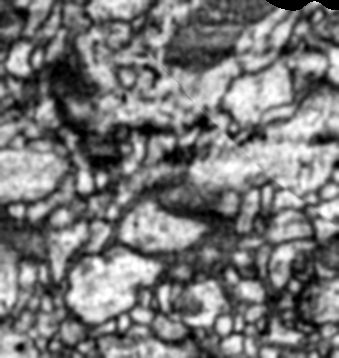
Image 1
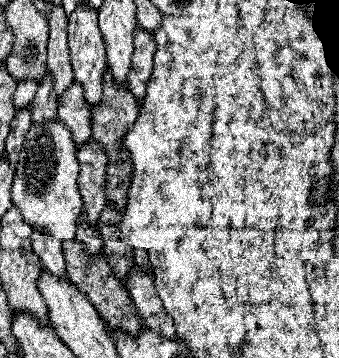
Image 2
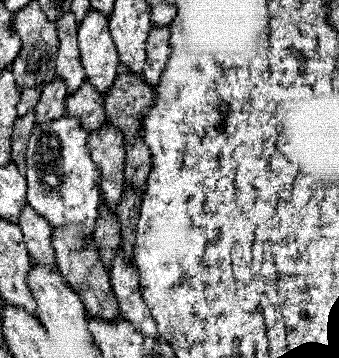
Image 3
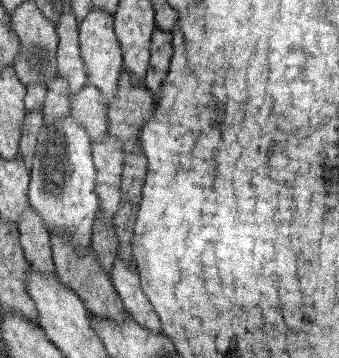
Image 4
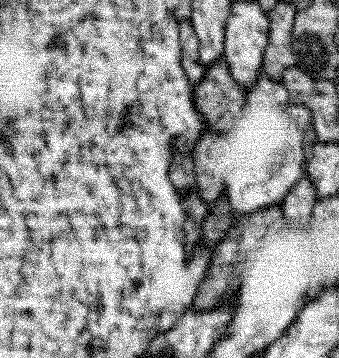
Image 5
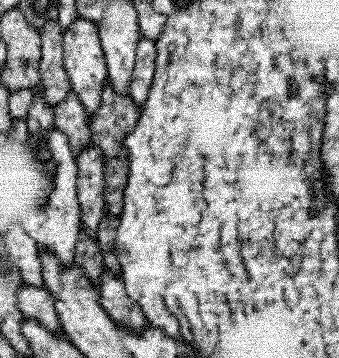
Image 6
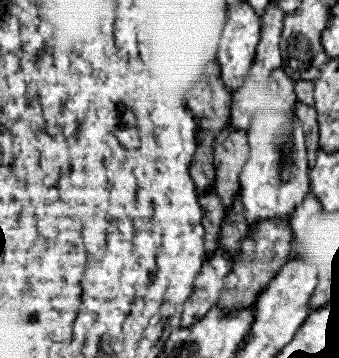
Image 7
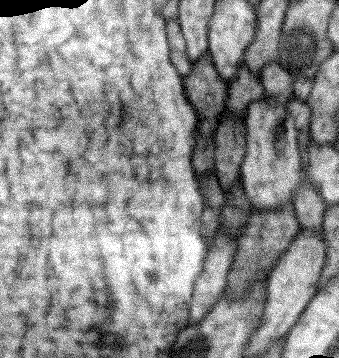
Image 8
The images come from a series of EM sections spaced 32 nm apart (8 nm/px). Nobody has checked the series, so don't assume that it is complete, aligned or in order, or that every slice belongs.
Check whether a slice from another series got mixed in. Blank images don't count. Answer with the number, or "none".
1

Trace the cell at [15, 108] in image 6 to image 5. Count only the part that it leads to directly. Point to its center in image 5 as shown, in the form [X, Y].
[325, 88]

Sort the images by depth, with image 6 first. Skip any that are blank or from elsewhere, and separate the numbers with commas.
6, 2, 4, 3, 7, 5, 8

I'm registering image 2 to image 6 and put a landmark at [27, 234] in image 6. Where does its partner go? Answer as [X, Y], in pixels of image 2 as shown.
[25, 225]

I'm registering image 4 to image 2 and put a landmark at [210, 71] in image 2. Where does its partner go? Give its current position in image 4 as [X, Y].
[222, 74]

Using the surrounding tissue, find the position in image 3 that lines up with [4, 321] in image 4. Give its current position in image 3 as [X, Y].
[8, 318]

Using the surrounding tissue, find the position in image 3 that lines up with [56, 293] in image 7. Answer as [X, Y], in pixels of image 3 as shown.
[281, 291]

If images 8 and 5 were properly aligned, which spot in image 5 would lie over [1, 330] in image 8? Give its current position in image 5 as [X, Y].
[8, 327]

